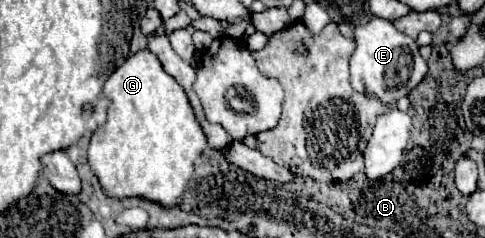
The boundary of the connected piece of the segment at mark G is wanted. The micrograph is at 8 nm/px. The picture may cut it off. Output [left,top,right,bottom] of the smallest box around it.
[88,50,208,206]

